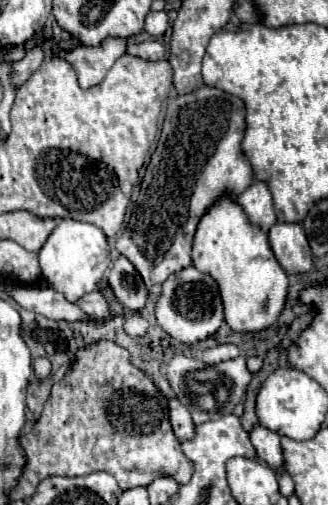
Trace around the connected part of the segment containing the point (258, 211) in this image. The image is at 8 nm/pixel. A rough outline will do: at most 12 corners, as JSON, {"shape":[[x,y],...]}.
{"shape":[[253,182],[239,198],[249,224],[275,224],[273,198],[265,182]]}

